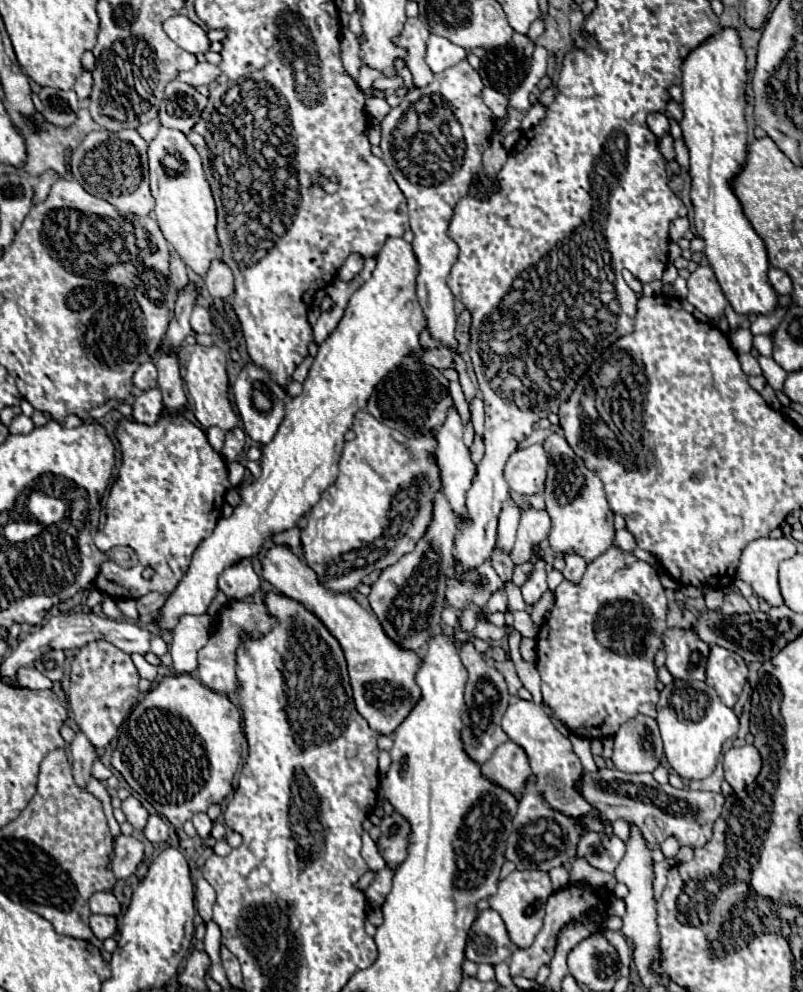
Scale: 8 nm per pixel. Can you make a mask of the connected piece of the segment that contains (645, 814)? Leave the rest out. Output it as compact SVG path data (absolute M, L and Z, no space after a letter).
M599 769L599 773L585 773L579 781L579 789L585 799L603 813L607 821L623 817L627 823L637 825L649 845L659 845L669 835L673 835L681 845L689 845L693 849L705 845L711 839L711 827L721 813L723 795L683 789L683 779L677 773L669 777L669 783L659 785L651 773L631 775L617 769Z

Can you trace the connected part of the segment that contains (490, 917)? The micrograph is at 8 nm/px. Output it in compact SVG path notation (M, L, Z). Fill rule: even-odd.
M493 909L479 911L467 935L465 957L475 963L497 965L501 961L509 961L513 951L515 945L511 943L509 935L505 935L501 915Z

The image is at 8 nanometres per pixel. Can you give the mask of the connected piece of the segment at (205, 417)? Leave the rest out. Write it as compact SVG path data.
M195 343L195 345L186 345L178 351L178 362L187 401L190 408L193 409L195 419L205 429L213 427L213 425L221 427L223 431L229 431L229 429L237 427L239 419L233 413L233 407L227 399L229 397L227 395L229 383L227 383L227 371L225 371L225 365L227 365L225 353L215 345L205 347L205 345Z

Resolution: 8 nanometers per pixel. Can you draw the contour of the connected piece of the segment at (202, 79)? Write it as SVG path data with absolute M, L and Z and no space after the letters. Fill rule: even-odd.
M207 61L197 63L195 69L191 69L191 71L181 71L181 73L177 75L179 81L189 83L189 85L209 85L209 83L211 83L213 79L217 79L217 77L219 77L219 69L217 69L215 65L211 65L211 63L207 63Z

